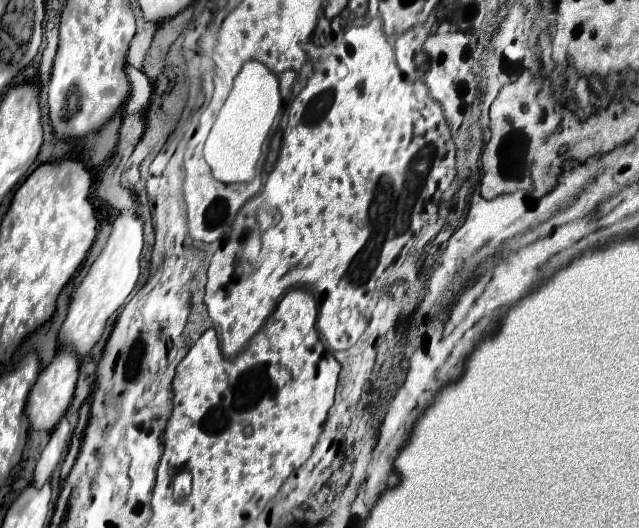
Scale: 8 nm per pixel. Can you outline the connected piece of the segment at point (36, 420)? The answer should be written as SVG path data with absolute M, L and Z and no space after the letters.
M60 349L56 353L56 357L52 359L52 363L40 373L36 385L32 387L30 395L28 395L28 403L26 403L26 415L30 419L32 429L38 431L52 431L58 421L66 415L66 409L74 397L74 387L76 387L76 379L78 379L78 355L70 355L70 349Z

